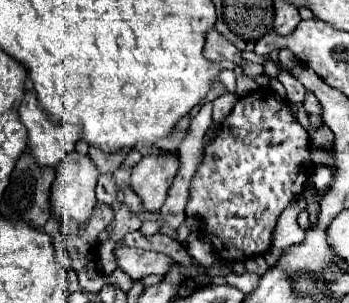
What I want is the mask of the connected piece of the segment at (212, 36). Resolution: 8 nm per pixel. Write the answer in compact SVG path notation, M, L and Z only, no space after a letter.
M215 28L205 36L205 58L209 58L209 62L231 60L237 64L245 64L245 60L239 56L239 50L231 42L227 42Z

